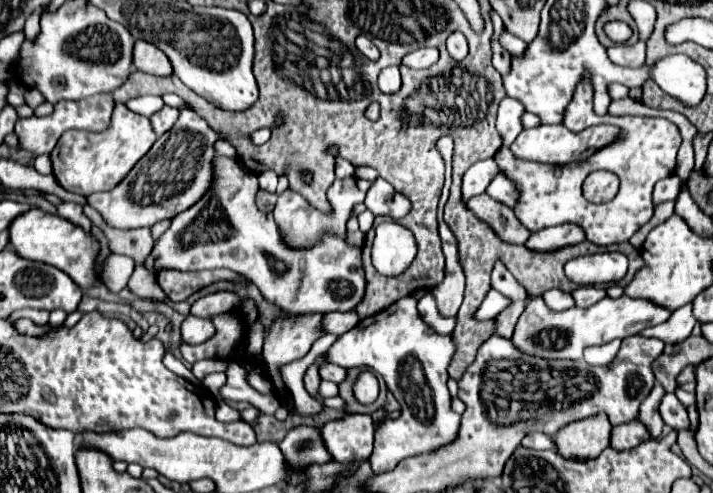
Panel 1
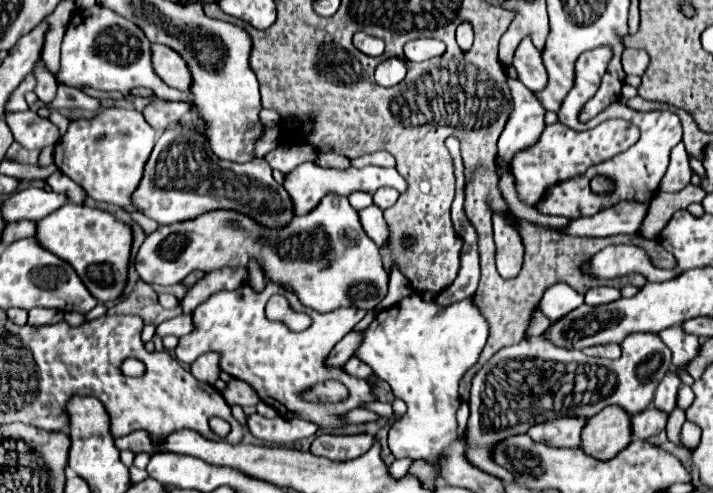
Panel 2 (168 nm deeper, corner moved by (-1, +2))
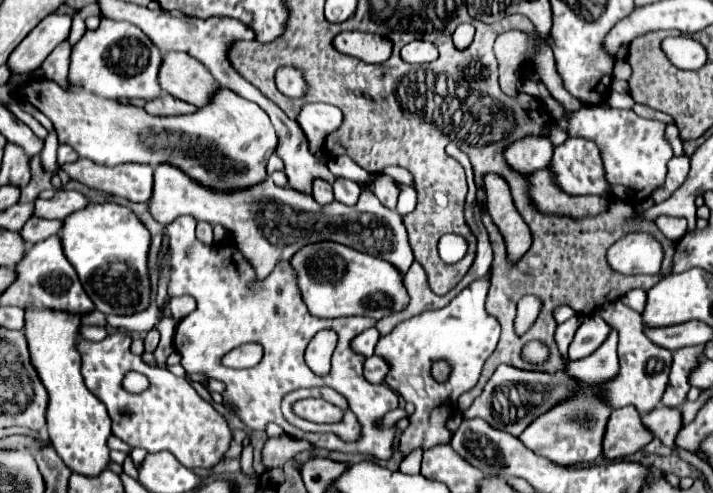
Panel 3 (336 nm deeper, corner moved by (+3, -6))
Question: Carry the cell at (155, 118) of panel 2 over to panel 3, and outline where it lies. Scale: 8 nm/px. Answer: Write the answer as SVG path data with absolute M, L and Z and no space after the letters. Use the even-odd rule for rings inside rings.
M162 94L150 102L146 102L146 112L156 116L178 116L178 114L192 114L198 108L194 104L188 104L184 100L178 100L170 94Z

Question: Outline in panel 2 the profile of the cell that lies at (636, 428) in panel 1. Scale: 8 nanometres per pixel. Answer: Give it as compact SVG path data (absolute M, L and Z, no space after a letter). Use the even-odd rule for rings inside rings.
M648 406L644 412L640 412L638 416L632 416L630 420L630 428L632 428L632 438L650 438L656 436L660 430L664 430L666 426L666 414L664 412L654 412L652 406Z

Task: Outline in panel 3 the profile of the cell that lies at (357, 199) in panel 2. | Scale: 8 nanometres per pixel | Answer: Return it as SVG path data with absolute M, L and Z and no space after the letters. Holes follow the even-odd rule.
M338 178L334 180L334 198L342 204L348 204L348 206L354 206L358 202L358 196L360 196L360 186L352 180L346 180L346 178Z

